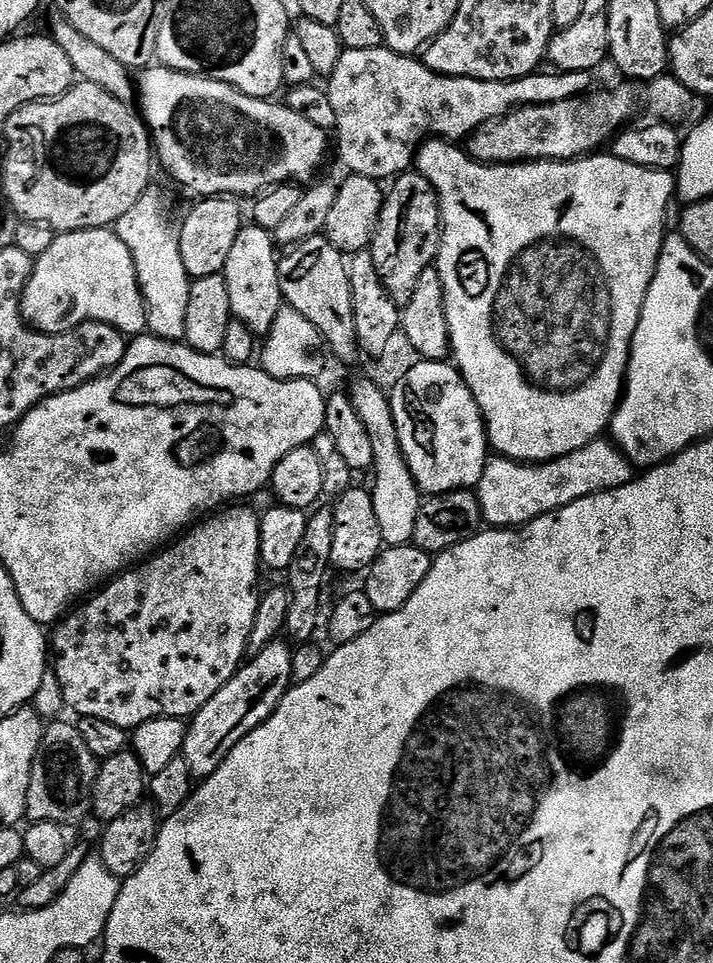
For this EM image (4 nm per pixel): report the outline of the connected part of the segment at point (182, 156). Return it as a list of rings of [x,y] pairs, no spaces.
[[[149,66],[138,76],[138,100],[144,103],[142,119],[151,129],[159,167],[161,164],[182,187],[197,192],[195,195],[200,198],[255,197],[282,184],[300,182],[296,180],[311,181],[317,175],[315,172],[323,166],[324,155],[328,152],[329,133],[306,122],[306,118],[301,118],[299,114],[294,114],[287,103],[272,104],[276,102],[247,96],[234,86],[212,80],[209,76],[195,76],[163,66]]]

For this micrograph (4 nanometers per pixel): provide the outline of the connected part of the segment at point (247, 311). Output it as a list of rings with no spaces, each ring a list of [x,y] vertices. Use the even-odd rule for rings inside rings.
[[[255,226],[241,227],[234,247],[230,250],[230,258],[226,258],[222,275],[230,290],[233,317],[250,326],[257,337],[267,337],[284,304],[284,295],[280,289],[278,249],[272,233]]]

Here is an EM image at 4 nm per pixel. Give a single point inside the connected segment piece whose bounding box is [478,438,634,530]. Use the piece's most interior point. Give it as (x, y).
(512, 494)

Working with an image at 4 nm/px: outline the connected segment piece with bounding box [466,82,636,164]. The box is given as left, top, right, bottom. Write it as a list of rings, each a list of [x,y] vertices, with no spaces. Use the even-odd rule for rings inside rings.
[[[624,82],[613,92],[587,98],[520,107],[472,133],[466,151],[479,164],[518,164],[529,160],[574,160],[583,158],[609,143],[636,112],[636,92]],[[628,120],[628,121],[627,121]],[[469,143],[469,144],[468,144]]]

